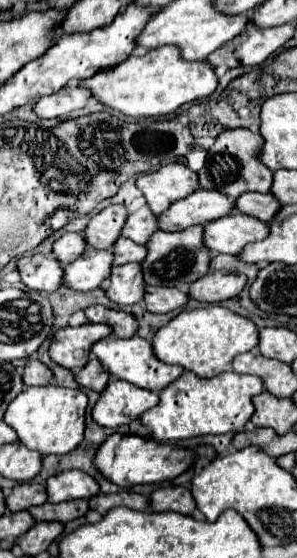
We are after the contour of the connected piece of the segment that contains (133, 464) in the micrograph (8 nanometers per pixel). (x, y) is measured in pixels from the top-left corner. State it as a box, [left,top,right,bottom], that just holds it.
[93,434,215,488]

